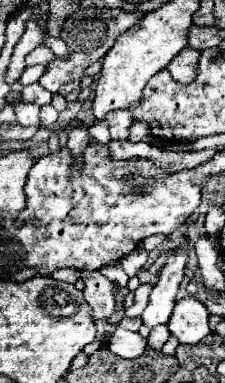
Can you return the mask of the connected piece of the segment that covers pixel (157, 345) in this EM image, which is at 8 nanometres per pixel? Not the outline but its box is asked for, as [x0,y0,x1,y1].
[147,324,169,350]

